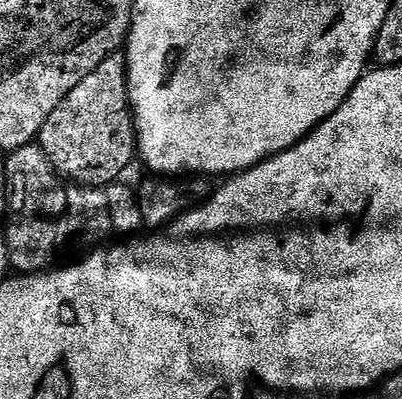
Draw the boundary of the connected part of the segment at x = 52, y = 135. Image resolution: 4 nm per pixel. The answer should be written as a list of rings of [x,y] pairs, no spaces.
[[[124,53],[107,56],[91,76],[77,87],[47,116],[39,135],[41,151],[62,179],[85,188],[108,188],[135,162],[137,127],[129,102],[129,63]]]

